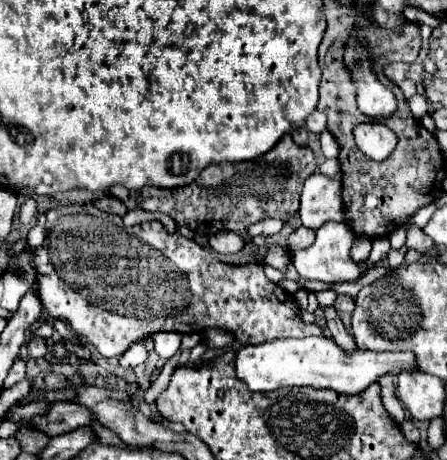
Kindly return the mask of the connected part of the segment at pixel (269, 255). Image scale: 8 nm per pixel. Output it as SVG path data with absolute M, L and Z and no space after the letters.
M270 245L266 251L266 265L286 273L288 265L290 265L290 251L282 245Z

